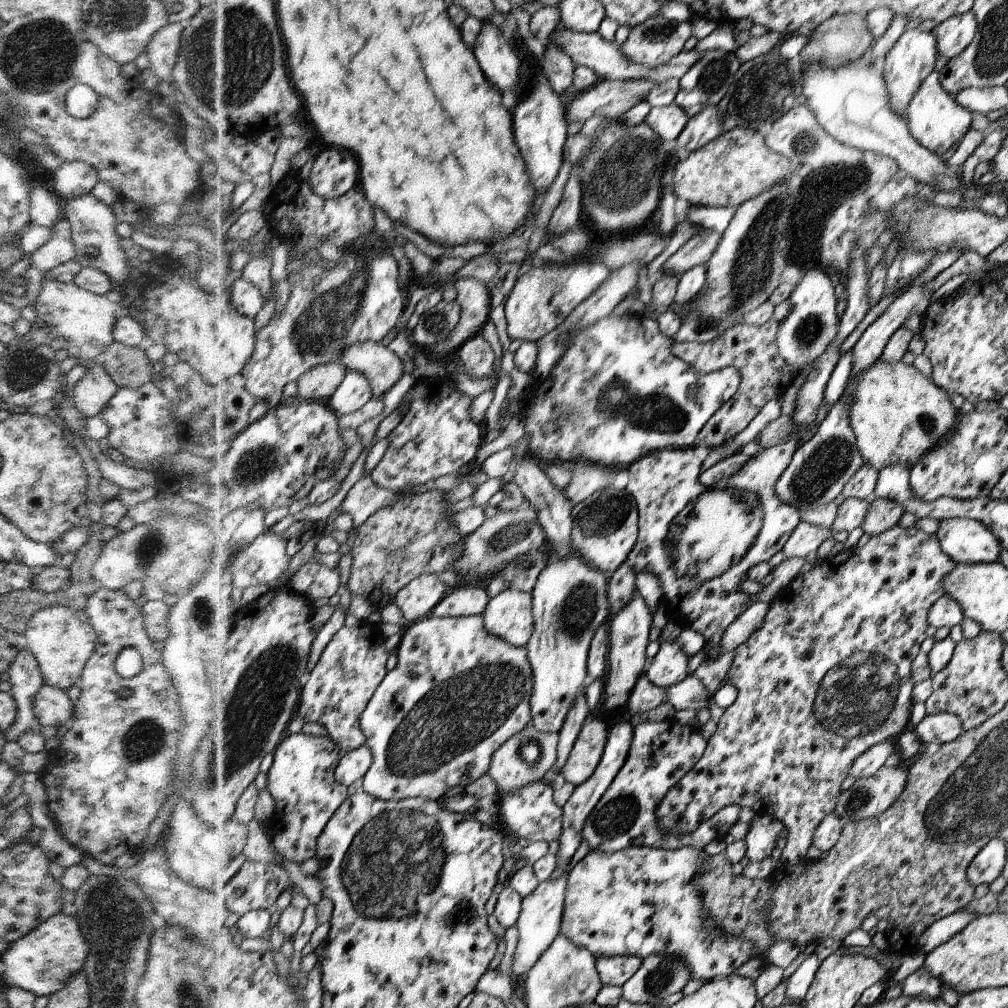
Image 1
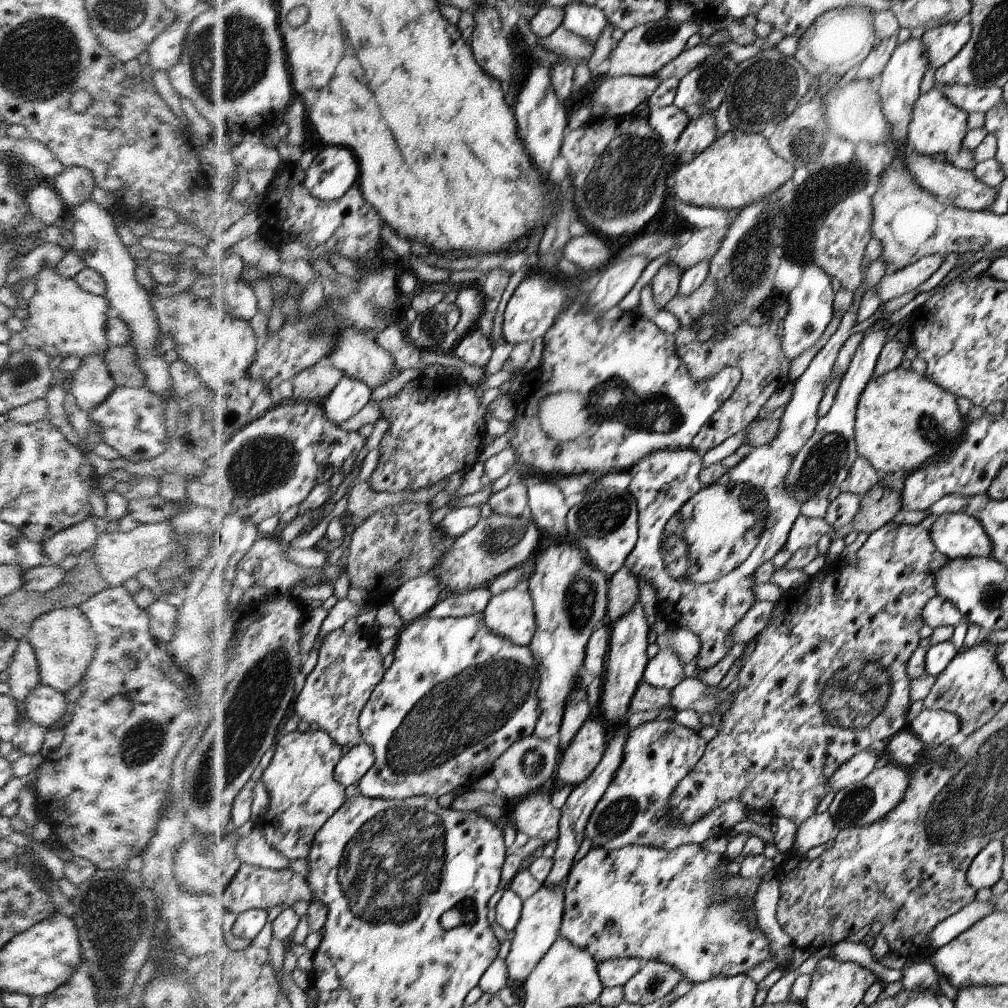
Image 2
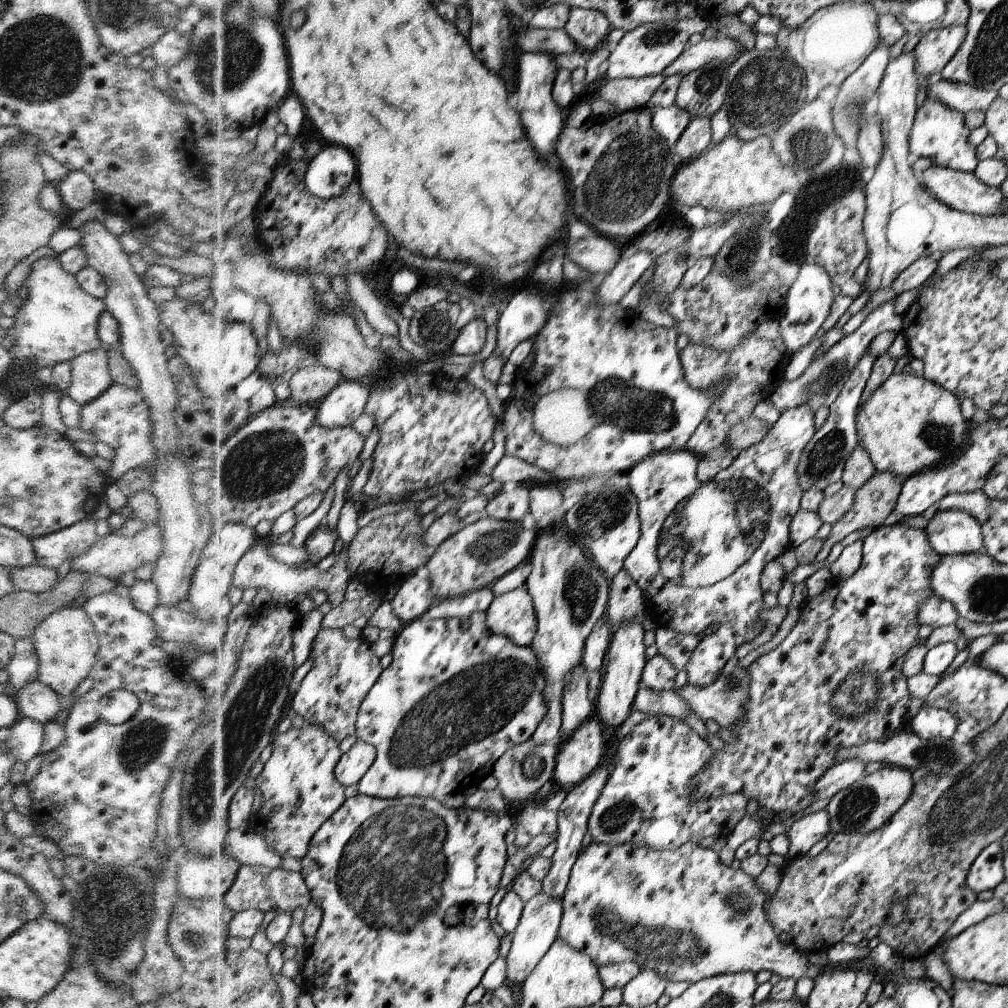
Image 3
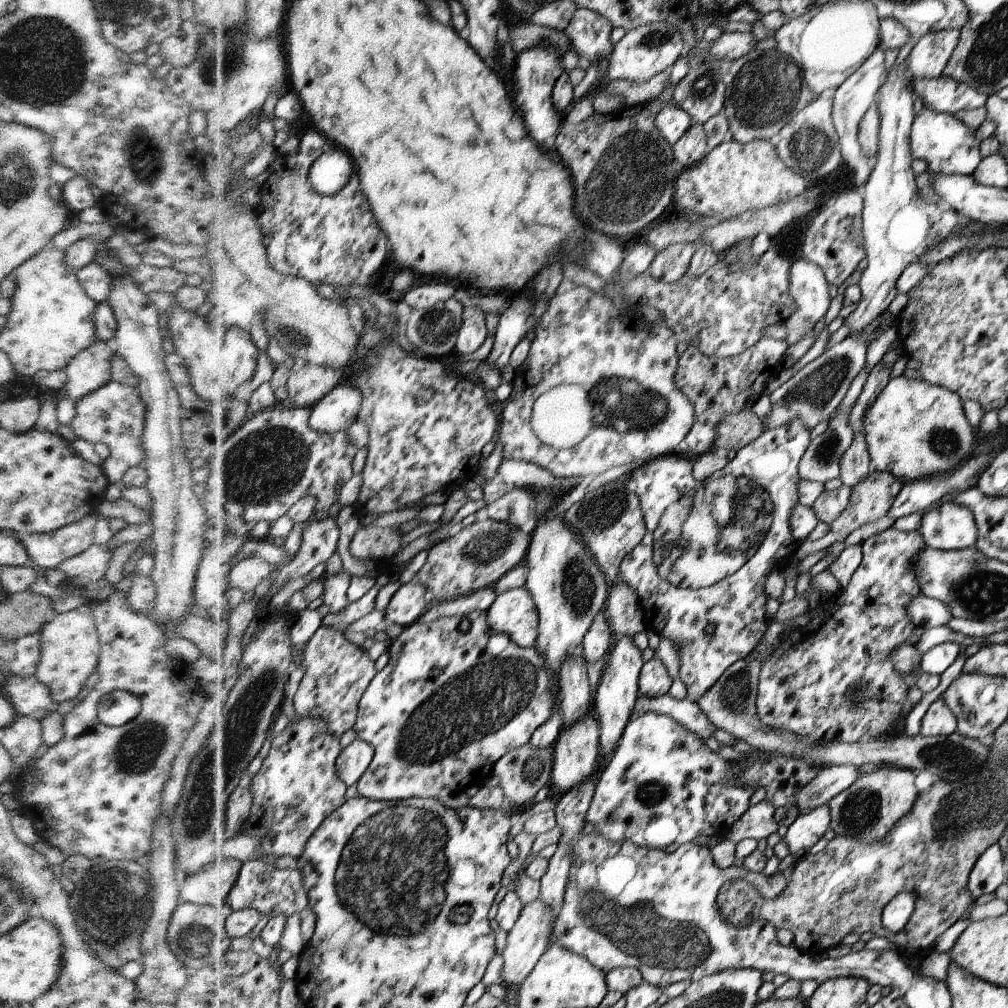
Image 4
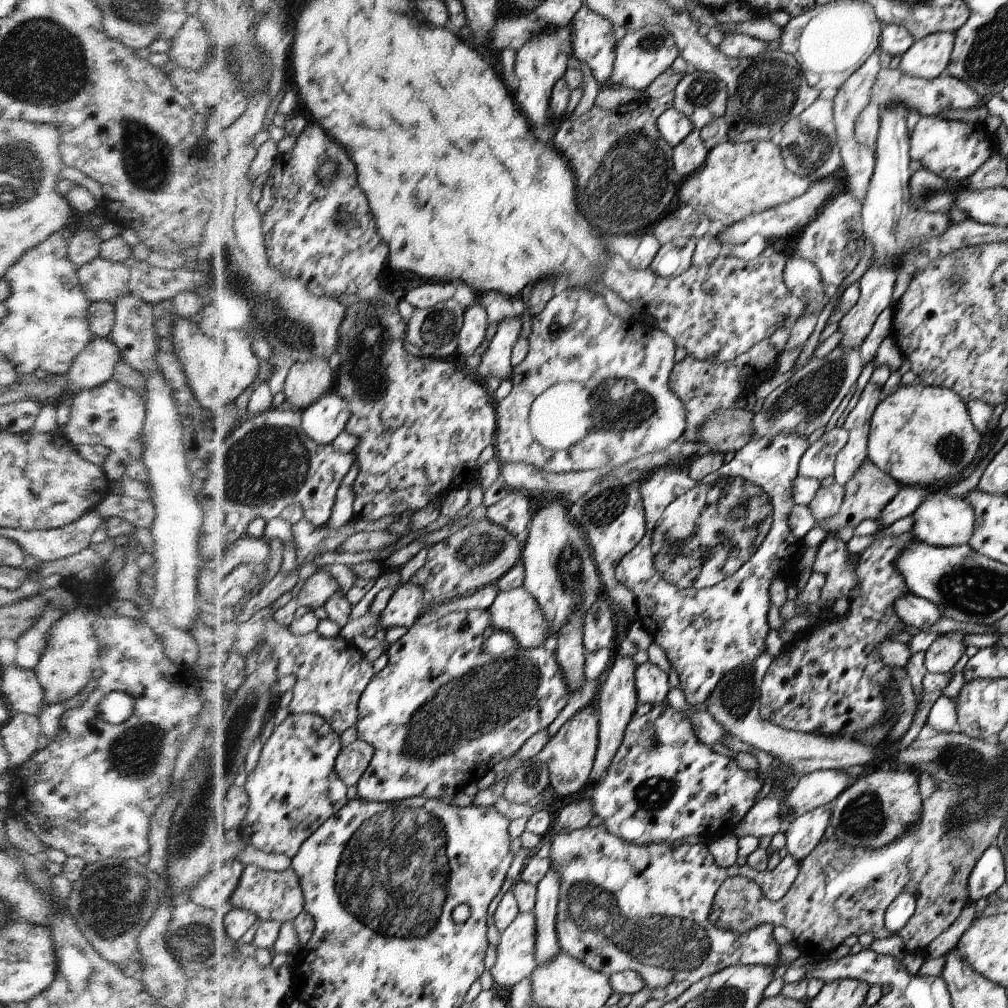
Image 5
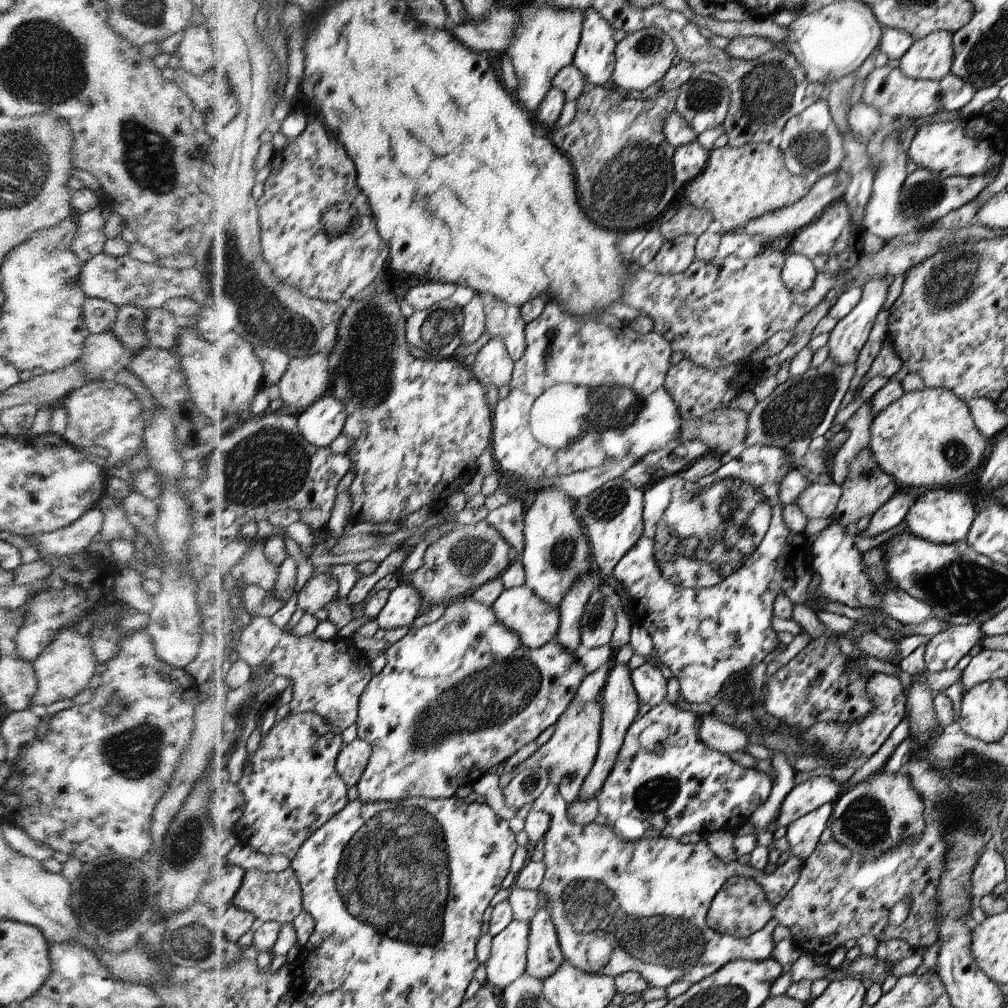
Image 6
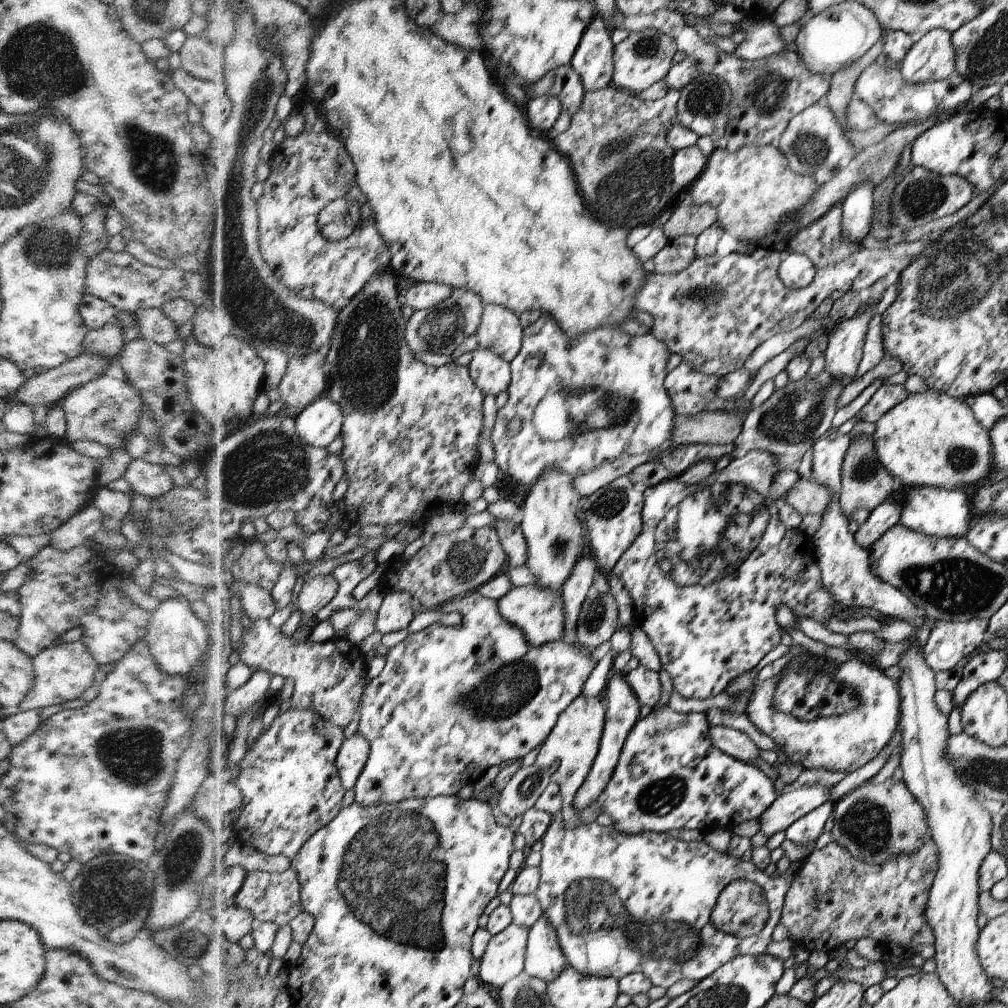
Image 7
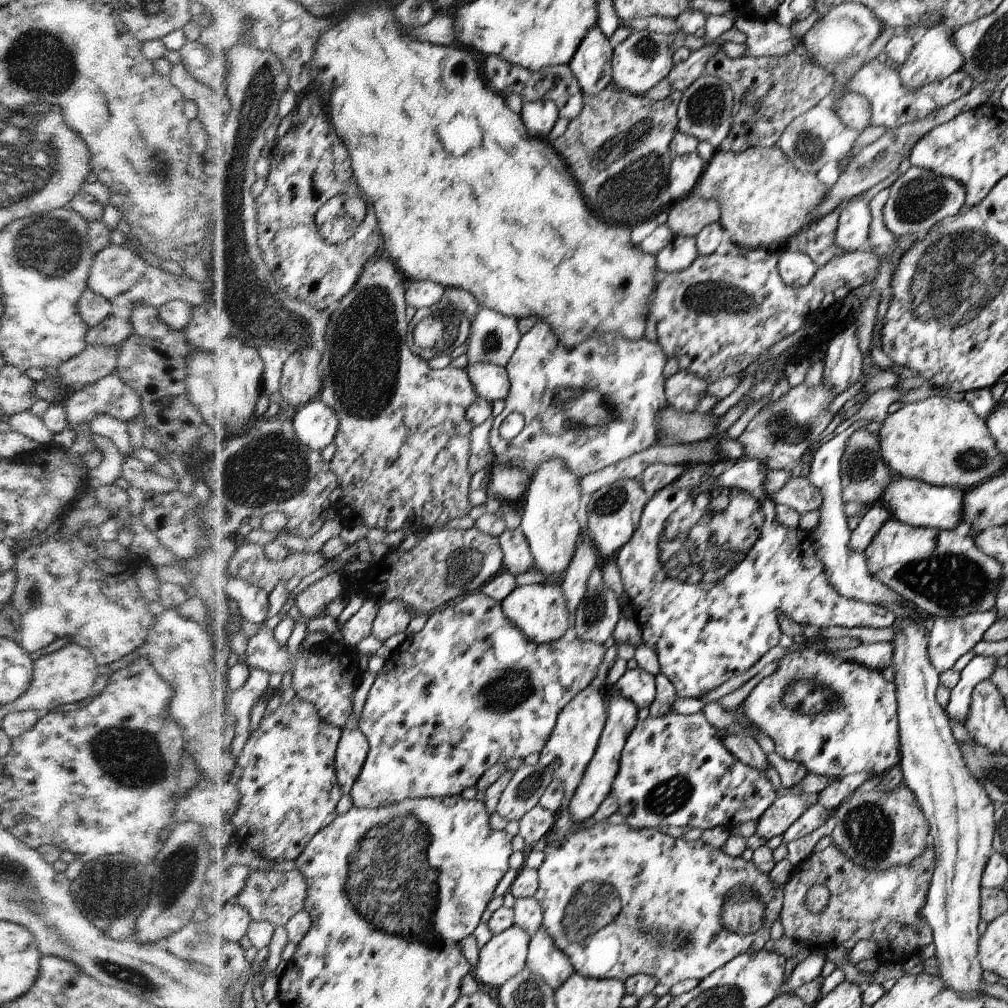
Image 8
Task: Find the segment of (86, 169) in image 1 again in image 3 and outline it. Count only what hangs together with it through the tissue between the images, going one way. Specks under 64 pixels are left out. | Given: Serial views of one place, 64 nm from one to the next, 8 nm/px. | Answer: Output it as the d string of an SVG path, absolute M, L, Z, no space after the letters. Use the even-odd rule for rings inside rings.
M82 170L69 171L56 186L63 204L70 210L80 211L94 203L94 182Z

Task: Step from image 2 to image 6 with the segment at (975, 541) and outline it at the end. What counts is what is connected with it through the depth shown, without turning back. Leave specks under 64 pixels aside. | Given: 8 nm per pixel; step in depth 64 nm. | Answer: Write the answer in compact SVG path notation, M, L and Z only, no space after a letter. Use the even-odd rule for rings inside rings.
M926 489L917 492L917 503L904 522L914 536L933 541L934 544L954 544L967 540L973 521L976 519L974 500L956 489Z

